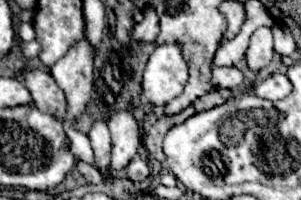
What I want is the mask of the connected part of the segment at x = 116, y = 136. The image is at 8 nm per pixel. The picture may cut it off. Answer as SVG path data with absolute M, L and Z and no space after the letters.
M130 110L114 112L108 126L112 134L112 168L122 170L132 156L136 156L138 146L142 144L142 132Z

